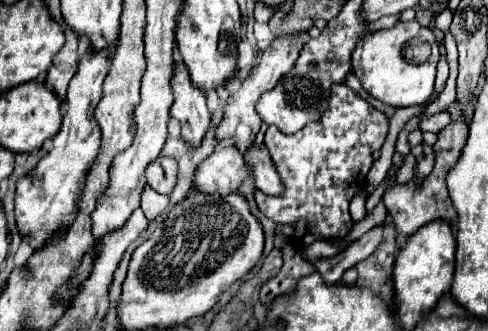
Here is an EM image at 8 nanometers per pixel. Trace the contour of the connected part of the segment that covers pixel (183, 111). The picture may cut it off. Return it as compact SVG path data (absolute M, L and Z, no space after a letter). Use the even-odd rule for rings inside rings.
M186 68L174 72L172 92L174 92L174 104L170 108L170 116L180 122L184 142L192 148L198 148L212 120L206 106L206 96L200 90L192 88Z

